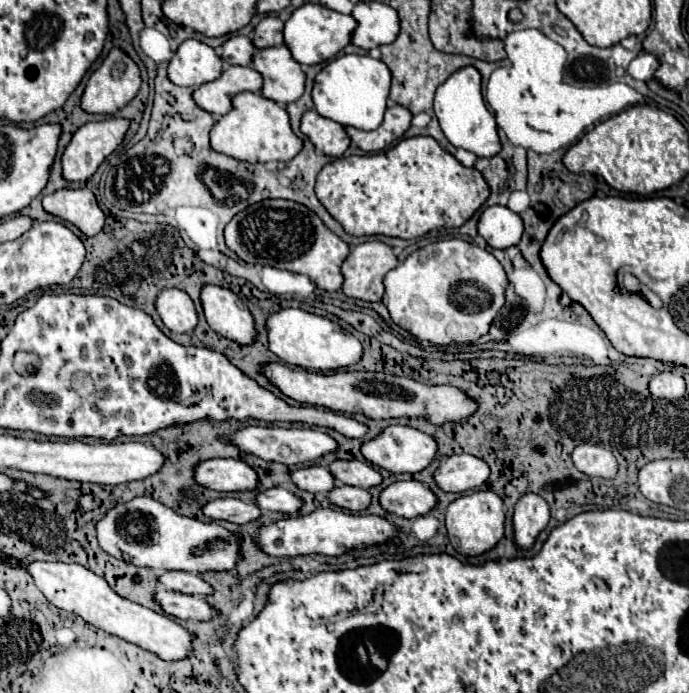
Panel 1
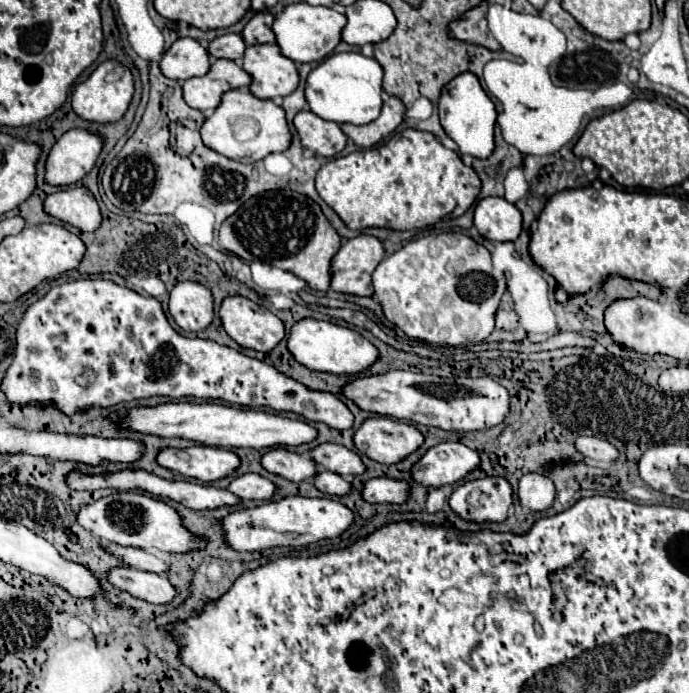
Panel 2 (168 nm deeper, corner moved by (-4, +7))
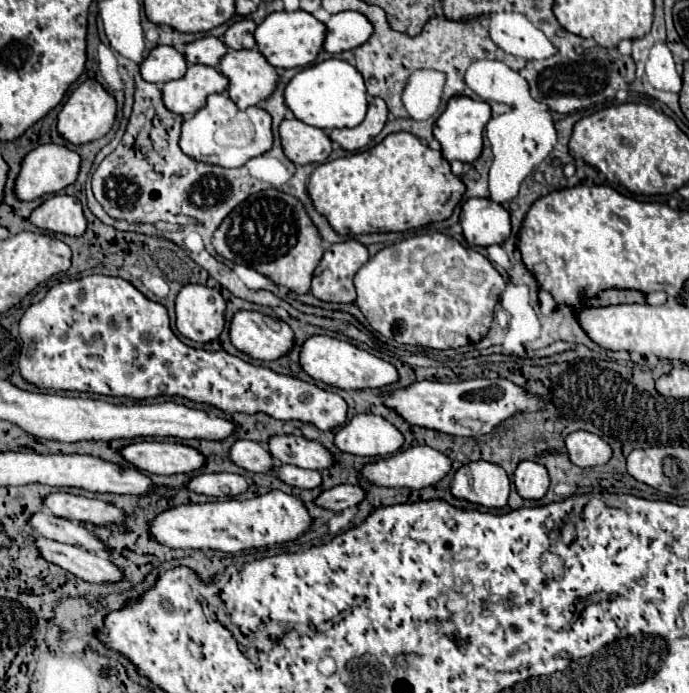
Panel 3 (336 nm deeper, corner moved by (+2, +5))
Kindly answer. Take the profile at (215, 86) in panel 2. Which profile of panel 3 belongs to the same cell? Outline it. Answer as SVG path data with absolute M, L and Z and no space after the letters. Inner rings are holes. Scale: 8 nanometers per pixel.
M189 65L185 77L167 81L161 91L169 111L177 115L193 115L205 105L205 99L211 93L225 93L227 87L229 79L225 79L217 67Z

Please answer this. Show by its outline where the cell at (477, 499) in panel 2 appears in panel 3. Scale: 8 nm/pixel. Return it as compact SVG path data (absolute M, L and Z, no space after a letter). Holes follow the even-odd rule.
M475 461L455 473L451 493L487 509L503 509L509 499L509 485L509 477L499 465Z

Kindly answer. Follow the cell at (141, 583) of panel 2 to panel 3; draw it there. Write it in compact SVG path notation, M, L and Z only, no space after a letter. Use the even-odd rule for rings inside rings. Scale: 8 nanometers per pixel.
M37 539L37 547L41 557L45 557L49 563L55 563L63 567L65 571L73 573L75 577L89 581L89 583L119 583L125 575L123 571L109 561L107 555L101 553L89 553L75 545L57 543L51 539Z

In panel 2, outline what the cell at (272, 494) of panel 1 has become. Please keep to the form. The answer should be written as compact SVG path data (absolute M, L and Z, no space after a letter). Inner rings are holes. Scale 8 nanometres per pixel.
M245 473L235 477L227 489L241 499L255 499L255 501L271 499L271 495L275 493L275 485L255 473Z

